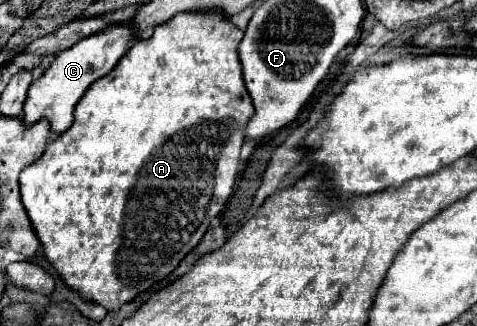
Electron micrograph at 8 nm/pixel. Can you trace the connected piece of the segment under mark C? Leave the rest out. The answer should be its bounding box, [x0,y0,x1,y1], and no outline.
[23,20,137,134]

